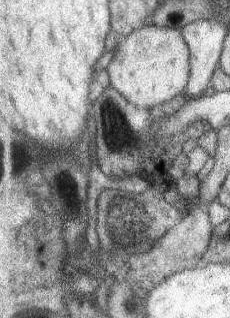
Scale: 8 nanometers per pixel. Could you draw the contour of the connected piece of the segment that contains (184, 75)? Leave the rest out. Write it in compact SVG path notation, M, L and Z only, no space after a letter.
M146 25L127 38L122 38L118 56L114 58L110 72L114 86L140 108L154 108L184 95L192 76L192 50L183 30Z

